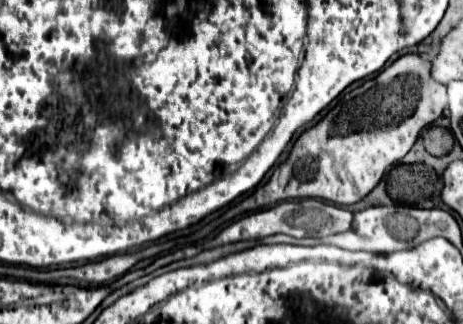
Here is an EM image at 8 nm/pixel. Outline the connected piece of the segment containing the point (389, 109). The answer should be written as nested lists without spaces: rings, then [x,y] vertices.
[[[403,55],[395,63],[391,63],[387,69],[383,69],[377,77],[367,79],[363,85],[347,93],[337,107],[333,107],[315,127],[305,131],[293,145],[287,161],[279,165],[269,183],[261,189],[255,189],[253,195],[247,197],[247,201],[239,207],[239,213],[255,211],[261,207],[269,207],[271,203],[283,201],[283,199],[325,199],[337,205],[351,205],[361,201],[385,175],[387,167],[395,161],[399,161],[415,143],[421,129],[433,123],[443,109],[447,107],[447,95],[445,85],[435,83],[429,77],[431,63],[423,61],[419,55]]]

